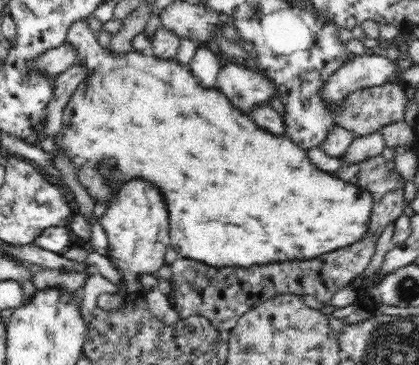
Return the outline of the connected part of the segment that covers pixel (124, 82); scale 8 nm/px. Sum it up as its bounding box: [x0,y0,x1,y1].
[55,17,373,268]

